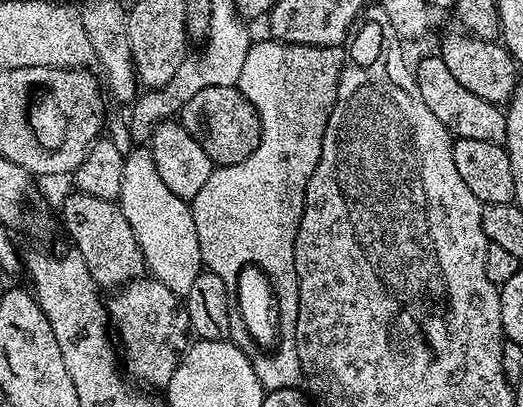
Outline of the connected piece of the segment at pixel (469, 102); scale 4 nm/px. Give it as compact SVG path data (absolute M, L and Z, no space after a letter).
M439 56L424 58L420 67L415 67L418 92L422 92L422 100L426 100L430 112L442 120L449 134L466 140L490 140L491 142L506 143L506 113L497 103L482 100L482 96L474 96L458 79L451 74L450 68Z

